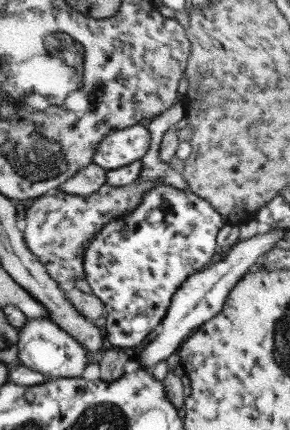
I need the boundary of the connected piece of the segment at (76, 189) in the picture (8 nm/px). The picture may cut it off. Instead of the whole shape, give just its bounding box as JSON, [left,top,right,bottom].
[55,162,106,197]

